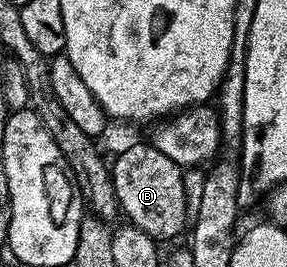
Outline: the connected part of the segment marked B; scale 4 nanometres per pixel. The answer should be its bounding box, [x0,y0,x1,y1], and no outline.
[112,142,186,238]

